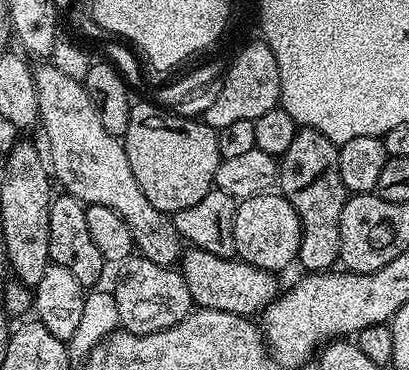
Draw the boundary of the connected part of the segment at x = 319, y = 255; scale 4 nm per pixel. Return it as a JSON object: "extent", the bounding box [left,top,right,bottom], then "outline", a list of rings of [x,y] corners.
{"extent":[278,128,348,273],"outline":[[[296,128],[293,143],[289,151],[285,151],[279,161],[278,192],[289,199],[289,203],[297,211],[301,223],[301,247],[299,248],[298,264],[304,265],[304,270],[322,273],[332,268],[331,264],[339,261],[339,244],[341,243],[341,211],[348,199],[348,191],[341,183],[339,170],[339,146],[329,140],[316,129]]]}

